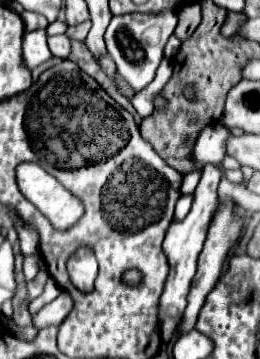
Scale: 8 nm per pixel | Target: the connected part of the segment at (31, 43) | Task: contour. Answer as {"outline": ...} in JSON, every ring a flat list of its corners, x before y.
{"outline":[[35,30,35,32,27,32,23,38,23,58,29,70,33,70,35,66,43,64,45,60,51,58,51,52,47,48,47,34,45,30]]}

